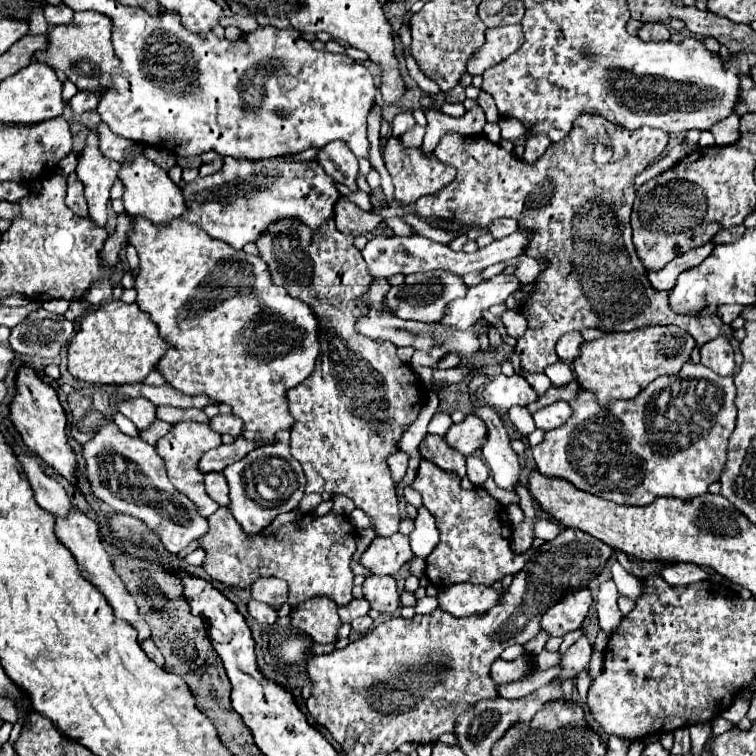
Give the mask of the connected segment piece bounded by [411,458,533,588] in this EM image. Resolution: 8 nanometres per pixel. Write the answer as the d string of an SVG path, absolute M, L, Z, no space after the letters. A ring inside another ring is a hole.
M421 458L417 476L411 484L423 498L423 506L435 516L437 528L441 530L441 540L435 550L427 556L427 578L435 586L443 588L455 582L471 582L491 586L501 580L505 574L517 574L533 550L525 554L515 554L509 548L511 522L507 510L495 498L491 498L481 486L471 490L461 488L461 478L447 470L439 470L433 462Z

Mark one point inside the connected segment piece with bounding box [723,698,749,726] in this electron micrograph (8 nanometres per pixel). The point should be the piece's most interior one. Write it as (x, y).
(736, 713)

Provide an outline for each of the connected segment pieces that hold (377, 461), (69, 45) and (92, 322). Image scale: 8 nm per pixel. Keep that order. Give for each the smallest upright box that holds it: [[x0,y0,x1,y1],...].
[[257,218,425,536],[35,12,119,94],[69,302,169,384]]

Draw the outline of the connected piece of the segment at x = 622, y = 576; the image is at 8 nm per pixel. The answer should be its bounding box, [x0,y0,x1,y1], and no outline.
[611,560,641,600]

